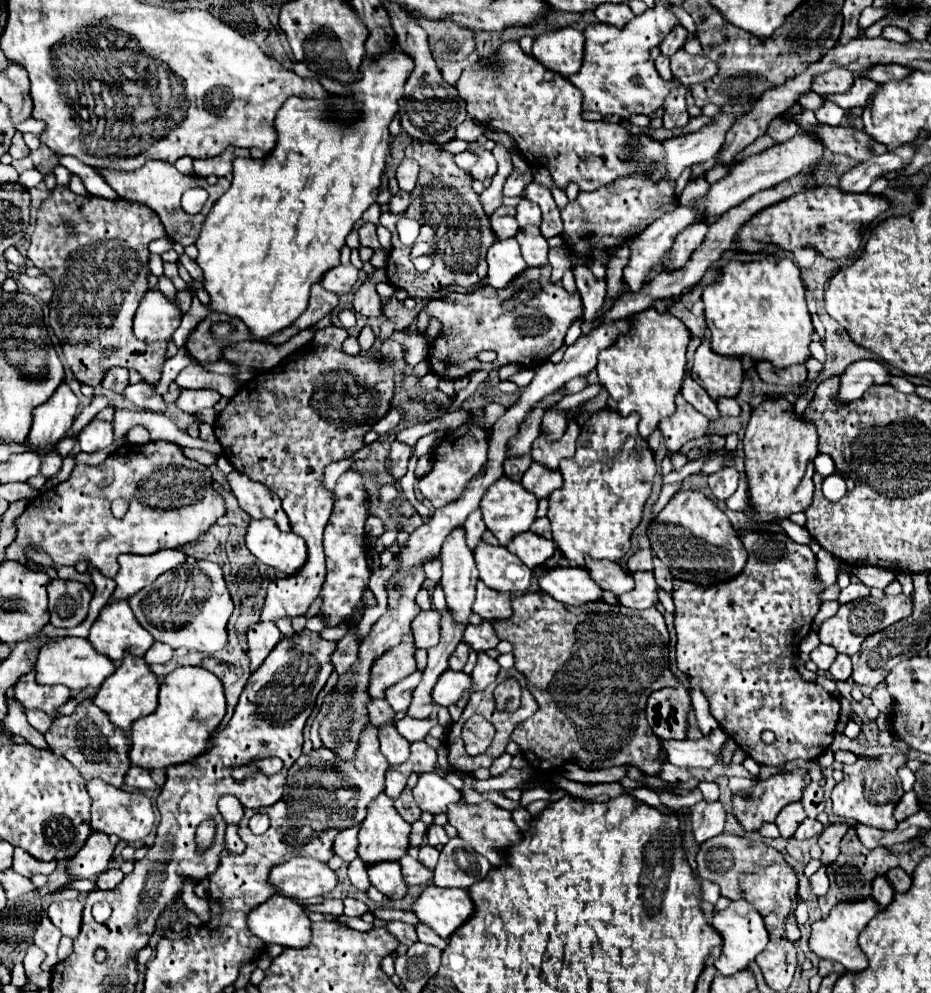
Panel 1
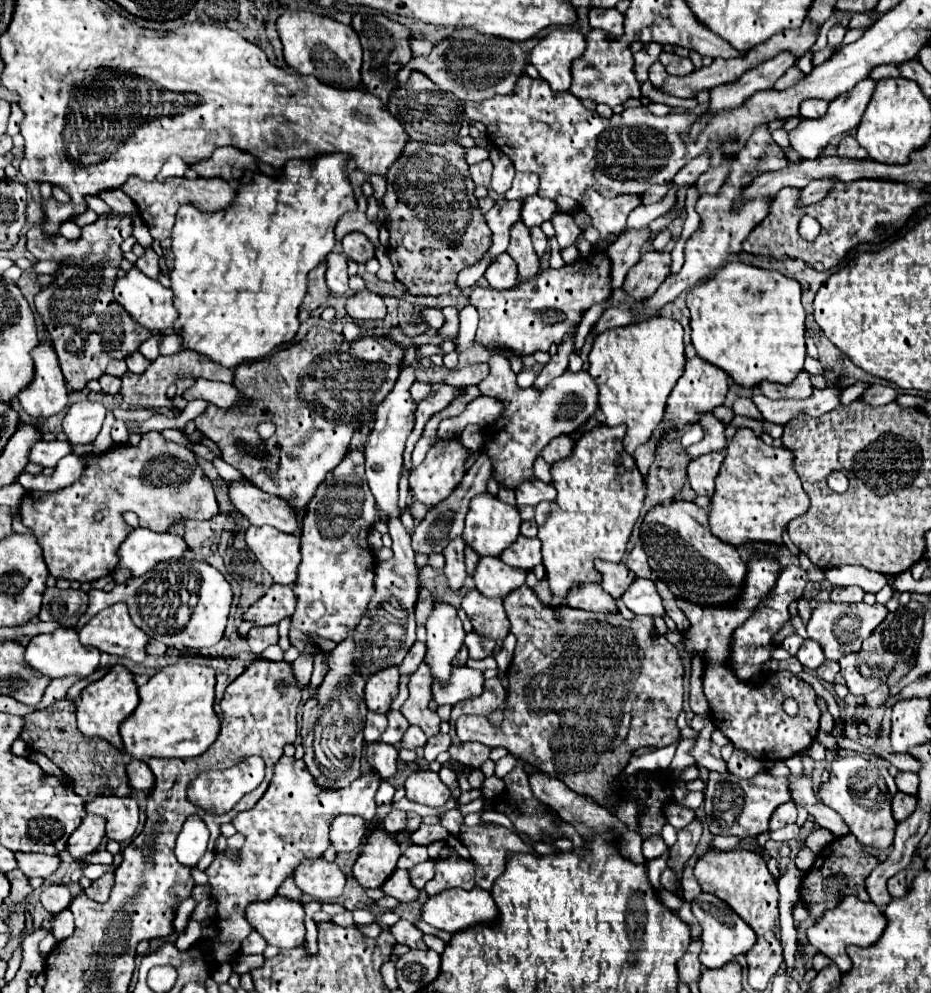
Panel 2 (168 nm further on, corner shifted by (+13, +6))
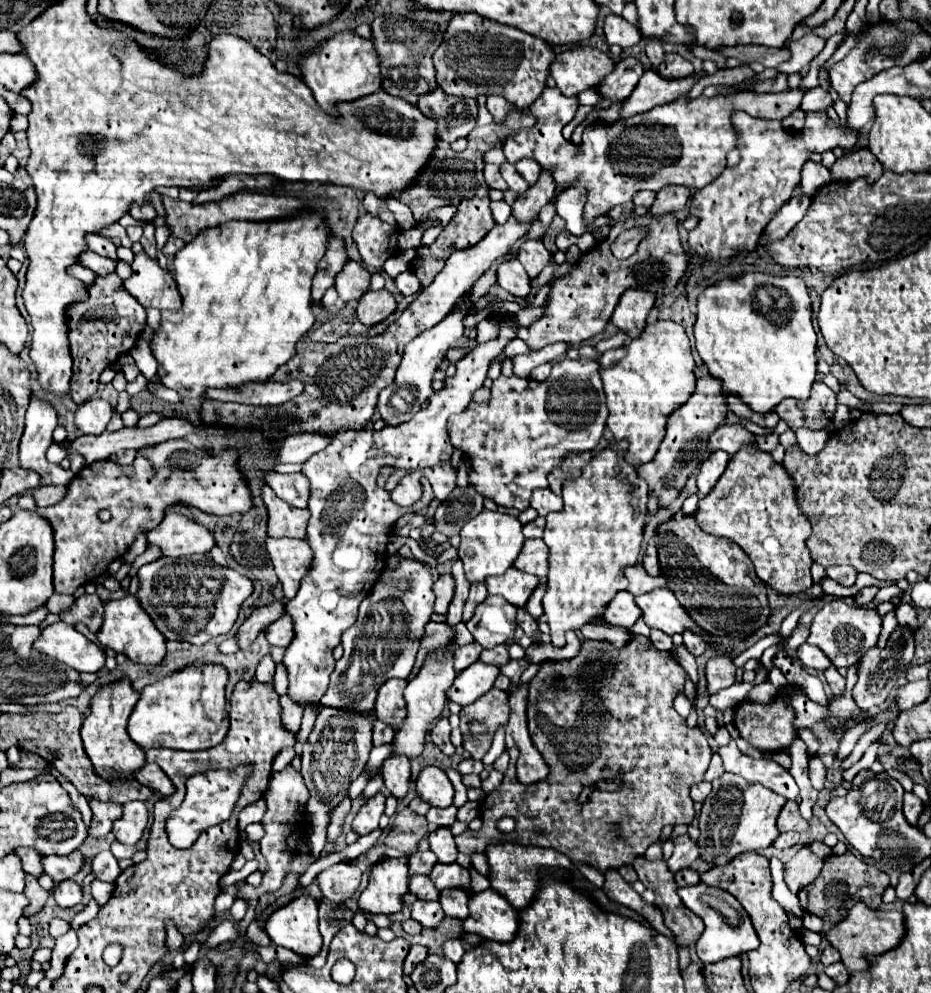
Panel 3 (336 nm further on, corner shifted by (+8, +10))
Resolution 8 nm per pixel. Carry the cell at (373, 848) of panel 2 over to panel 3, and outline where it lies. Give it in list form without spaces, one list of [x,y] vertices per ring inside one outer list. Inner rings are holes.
[[[408,857],[376,863],[370,873],[368,887],[358,897],[362,913],[394,915],[400,913],[402,897],[408,893]]]

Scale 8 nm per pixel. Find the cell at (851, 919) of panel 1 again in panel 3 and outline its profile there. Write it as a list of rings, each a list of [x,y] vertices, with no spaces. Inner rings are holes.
[[[856,903],[856,907],[852,907],[852,911],[848,913],[848,919],[832,927],[826,933],[826,939],[830,941],[832,947],[840,951],[842,963],[848,967],[848,971],[856,973],[856,971],[868,971],[870,969],[868,957],[880,955],[890,951],[892,947],[898,947],[904,935],[906,935],[906,925],[904,925],[904,915],[900,911],[880,911],[880,909],[874,911],[864,907],[864,903]]]

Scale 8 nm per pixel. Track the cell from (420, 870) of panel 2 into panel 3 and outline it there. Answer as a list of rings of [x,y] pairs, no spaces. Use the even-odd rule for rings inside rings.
[[[436,863],[430,879],[436,883],[436,887],[440,889],[462,889],[468,897],[472,897],[472,887],[470,887],[470,873],[468,869],[460,867],[458,863]]]

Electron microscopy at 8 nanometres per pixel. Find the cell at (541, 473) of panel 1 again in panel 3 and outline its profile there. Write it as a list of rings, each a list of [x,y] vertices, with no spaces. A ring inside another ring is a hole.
[[[540,489],[532,493],[532,507],[538,511],[540,517],[546,517],[548,513],[562,509],[562,497],[554,495],[550,489]]]

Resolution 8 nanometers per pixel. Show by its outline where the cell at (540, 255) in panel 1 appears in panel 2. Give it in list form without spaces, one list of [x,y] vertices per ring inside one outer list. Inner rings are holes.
[[[521,221],[511,227],[511,243],[507,253],[515,259],[521,279],[529,279],[539,271],[539,259],[533,251],[529,229]]]

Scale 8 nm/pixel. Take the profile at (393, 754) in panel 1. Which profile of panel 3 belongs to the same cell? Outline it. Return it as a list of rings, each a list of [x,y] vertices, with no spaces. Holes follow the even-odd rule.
[[[392,755],[384,761],[384,785],[390,791],[392,797],[404,799],[408,795],[408,783],[410,783],[410,761],[400,759],[398,755]]]

